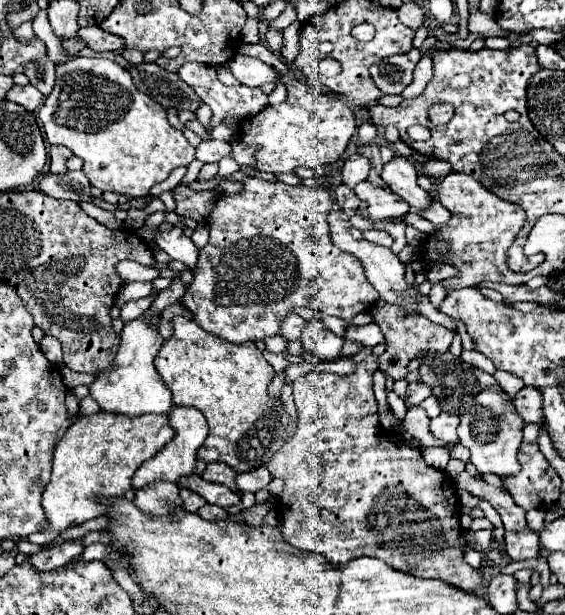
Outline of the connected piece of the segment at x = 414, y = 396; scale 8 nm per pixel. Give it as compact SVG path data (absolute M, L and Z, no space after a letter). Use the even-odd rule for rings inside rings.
M414 381L408 385L408 393L406 393L406 401L412 405L420 405L426 397L432 395L432 387L424 385L422 381Z

